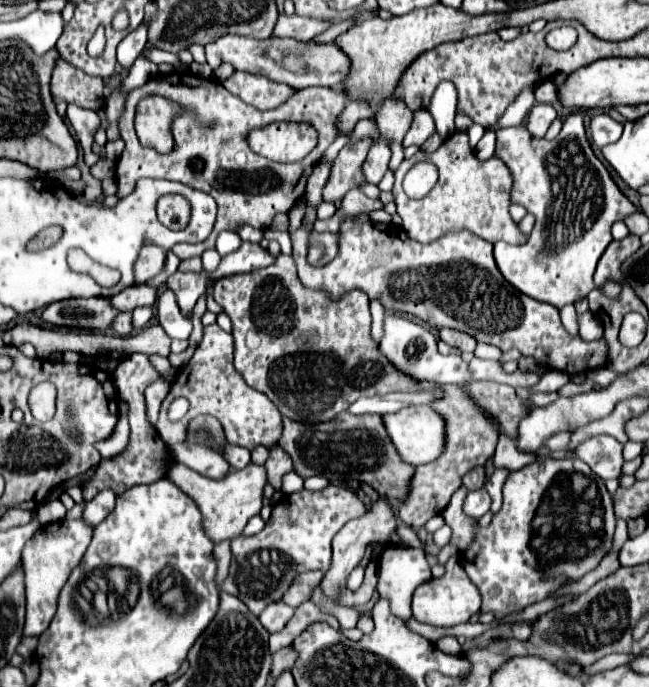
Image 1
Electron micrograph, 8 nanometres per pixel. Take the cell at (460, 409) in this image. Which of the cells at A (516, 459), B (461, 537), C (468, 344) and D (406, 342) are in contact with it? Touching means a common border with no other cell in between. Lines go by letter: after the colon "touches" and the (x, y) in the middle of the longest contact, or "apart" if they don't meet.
A: touches (495, 446)
B: touches (450, 498)
C: apart
D: touches (438, 381)

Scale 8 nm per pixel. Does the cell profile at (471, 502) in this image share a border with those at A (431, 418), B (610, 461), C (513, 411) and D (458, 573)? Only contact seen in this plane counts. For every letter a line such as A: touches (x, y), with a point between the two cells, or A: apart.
A: apart
B: apart
C: apart
D: apart

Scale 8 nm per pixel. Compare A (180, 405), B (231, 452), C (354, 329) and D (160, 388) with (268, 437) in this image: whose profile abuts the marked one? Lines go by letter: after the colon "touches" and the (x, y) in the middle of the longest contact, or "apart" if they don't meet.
A: touches (184, 415)
B: touches (238, 446)
C: touches (248, 384)
D: touches (161, 403)

